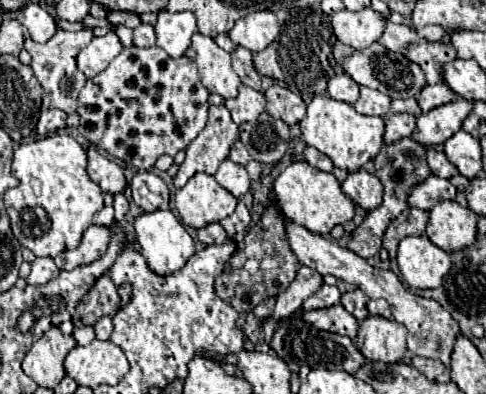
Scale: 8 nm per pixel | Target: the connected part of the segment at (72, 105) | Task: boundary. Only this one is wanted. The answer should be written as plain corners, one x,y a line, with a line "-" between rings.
58,29
56,35
52,39
48,39
44,45
34,43
32,39
26,39
26,51
32,55
32,71
34,77
40,81
42,89
44,89
44,107
56,107
62,109
66,113
74,113
76,111
76,101
78,101
78,93
86,83
84,73
76,67
76,55
90,43
92,33
88,31
88,35
84,31
62,31

